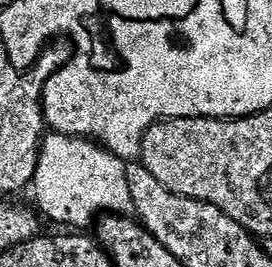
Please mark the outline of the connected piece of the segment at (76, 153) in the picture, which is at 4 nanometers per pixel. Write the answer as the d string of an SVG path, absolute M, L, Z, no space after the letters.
M49 132L41 143L40 159L30 184L31 190L36 190L35 206L45 220L53 219L64 229L91 228L94 220L105 213L128 215L132 211L132 198L126 182L126 167L125 160L110 154L93 140Z

